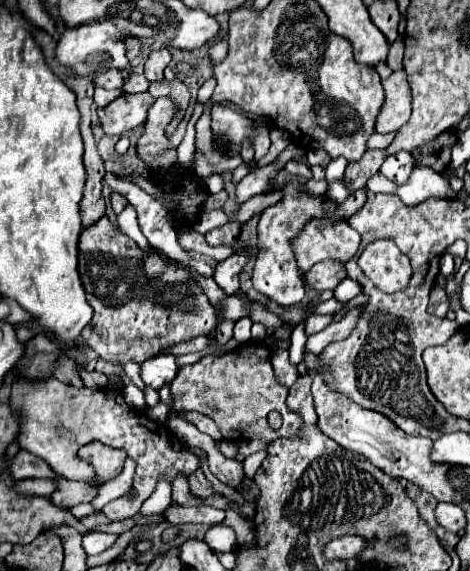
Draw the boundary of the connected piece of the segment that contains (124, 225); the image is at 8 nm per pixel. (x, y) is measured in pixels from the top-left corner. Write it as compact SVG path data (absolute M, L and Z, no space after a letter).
M124 208L122 214L118 214L118 228L126 234L126 236L132 236L136 240L136 234L140 234L140 228L138 228L138 218L136 218L136 212L134 208Z

